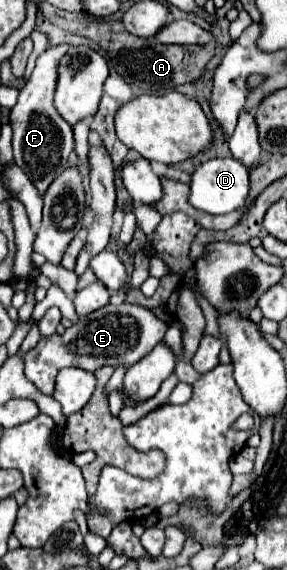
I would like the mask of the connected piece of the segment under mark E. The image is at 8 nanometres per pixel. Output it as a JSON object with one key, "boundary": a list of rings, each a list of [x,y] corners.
{"boundary":[[[107,304],[91,312],[91,316],[79,318],[79,322],[71,324],[71,328],[67,328],[63,334],[41,338],[37,346],[23,358],[25,376],[33,378],[33,384],[41,392],[53,394],[55,376],[61,368],[75,366],[81,370],[97,370],[101,366],[133,366],[163,340],[165,332],[167,324],[147,308],[135,304]]]}

